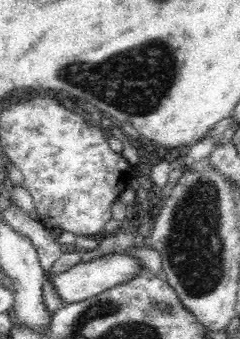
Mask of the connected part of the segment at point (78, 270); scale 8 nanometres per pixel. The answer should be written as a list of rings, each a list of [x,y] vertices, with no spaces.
[[[116,252],[96,257],[96,259],[92,259],[86,263],[78,263],[68,269],[68,271],[56,273],[56,275],[52,275],[52,277],[48,277],[47,279],[52,282],[52,286],[54,286],[54,290],[56,290],[62,302],[65,304],[78,303],[83,299],[101,294],[102,291],[106,291],[111,287],[116,287],[116,285],[130,281],[134,275],[138,275],[140,267],[142,267],[142,263],[138,257],[134,257],[130,253],[120,254]]]

